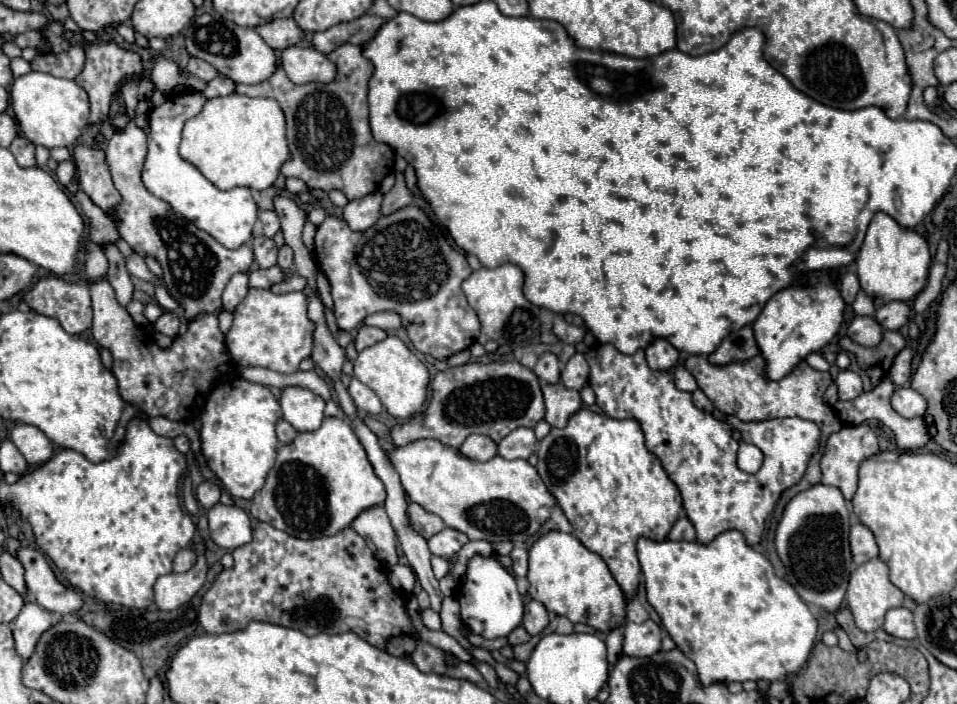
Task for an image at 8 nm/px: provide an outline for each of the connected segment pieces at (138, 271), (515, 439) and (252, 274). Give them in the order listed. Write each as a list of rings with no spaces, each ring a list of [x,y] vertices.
[[[133,253],[133,255],[127,259],[127,271],[129,271],[129,275],[133,275],[133,277],[139,277],[139,279],[143,279],[143,281],[151,281],[153,285],[161,285],[161,279],[155,277],[155,275],[147,269],[145,259],[143,259],[141,255],[137,255],[137,253]]]
[[[519,427],[511,431],[507,437],[503,437],[503,441],[497,443],[497,453],[503,459],[527,459],[535,451],[535,447],[537,441],[533,429]]]
[[[271,267],[271,269],[255,269],[249,271],[249,287],[261,287],[267,289],[273,283],[281,281],[285,277],[285,271],[281,271],[279,267]]]

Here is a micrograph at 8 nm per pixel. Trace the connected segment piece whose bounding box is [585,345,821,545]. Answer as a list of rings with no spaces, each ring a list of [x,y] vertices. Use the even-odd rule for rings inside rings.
[[[595,345],[587,351],[585,357],[591,367],[589,385],[593,387],[593,391],[597,395],[597,405],[609,417],[615,417],[615,419],[635,417],[639,421],[639,425],[645,433],[649,451],[663,463],[663,469],[667,471],[671,481],[679,487],[685,513],[687,513],[687,517],[691,517],[691,523],[697,531],[697,541],[709,543],[719,533],[723,533],[727,529],[737,529],[745,535],[749,545],[757,545],[763,537],[765,519],[767,519],[769,511],[773,511],[779,495],[803,477],[803,473],[807,469],[807,461],[819,445],[819,435],[821,435],[819,427],[815,423],[799,419],[799,417],[749,421],[749,423],[739,421],[737,417],[731,417],[731,415],[727,415],[725,419],[715,419],[711,413],[699,411],[693,405],[691,393],[679,391],[675,387],[675,379],[671,373],[649,369],[643,349],[639,349],[633,355],[623,355],[613,345]],[[733,431],[739,431],[745,443],[753,443],[763,451],[765,461],[755,475],[745,475],[739,467],[735,467],[735,455],[739,449],[739,441],[733,439]]]

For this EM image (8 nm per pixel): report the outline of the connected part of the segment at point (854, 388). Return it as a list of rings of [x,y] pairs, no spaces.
[[[849,369],[839,371],[835,385],[837,385],[837,391],[839,391],[839,399],[855,399],[863,391],[861,377],[857,373],[849,371]]]

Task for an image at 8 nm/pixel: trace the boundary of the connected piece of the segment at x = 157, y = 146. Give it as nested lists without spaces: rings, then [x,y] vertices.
[[[181,93],[177,97],[169,97],[161,107],[155,107],[149,113],[149,129],[147,129],[147,159],[143,165],[143,183],[145,187],[159,199],[167,201],[175,213],[197,223],[199,229],[215,237],[227,249],[235,249],[247,241],[251,241],[253,225],[257,221],[257,205],[253,203],[251,191],[243,187],[235,187],[229,191],[219,191],[211,181],[207,181],[197,167],[183,161],[179,157],[181,129],[187,119],[195,117],[203,105],[205,97],[197,93]]]

